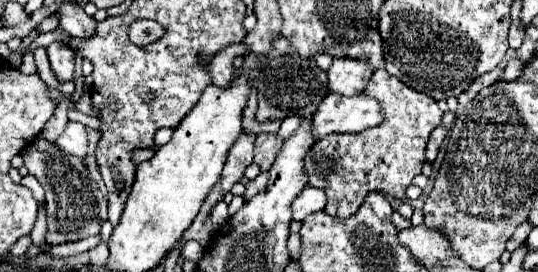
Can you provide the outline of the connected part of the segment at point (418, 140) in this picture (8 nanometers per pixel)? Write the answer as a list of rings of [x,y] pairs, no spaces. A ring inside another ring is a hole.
[[[378,68],[372,74],[364,94],[382,104],[384,124],[368,128],[360,134],[330,134],[318,140],[304,158],[310,186],[326,192],[326,212],[336,218],[350,218],[350,214],[360,208],[360,202],[364,202],[366,194],[372,190],[402,200],[412,178],[420,174],[426,160],[424,154],[428,138],[442,120],[442,110],[432,96],[404,86],[384,68]]]

